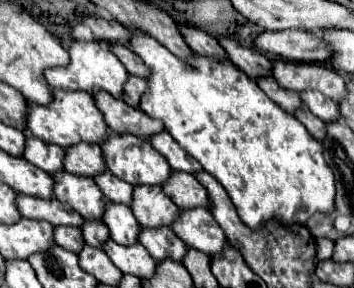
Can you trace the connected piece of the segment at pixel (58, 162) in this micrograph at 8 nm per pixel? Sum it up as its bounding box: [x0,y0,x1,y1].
[23,138,65,176]

